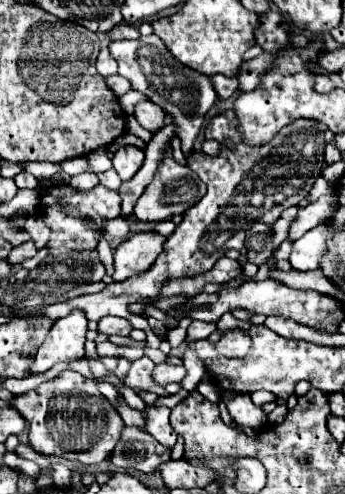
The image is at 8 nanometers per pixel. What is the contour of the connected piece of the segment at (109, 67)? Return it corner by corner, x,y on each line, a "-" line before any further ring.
100,50
98,58
96,58
96,68
98,68
98,72
100,72
104,78
118,72
118,64
116,64
116,60
110,56
108,50

